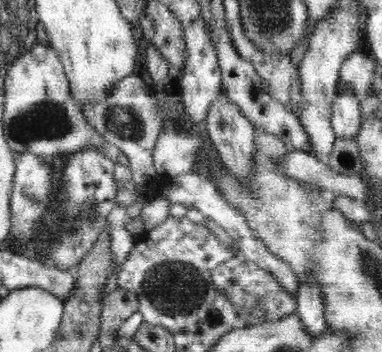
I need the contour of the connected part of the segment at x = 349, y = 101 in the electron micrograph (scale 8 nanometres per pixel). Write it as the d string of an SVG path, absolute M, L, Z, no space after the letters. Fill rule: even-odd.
M339 82L332 102L331 124L337 137L355 138L362 125L363 119L360 115L360 97L344 88Z

